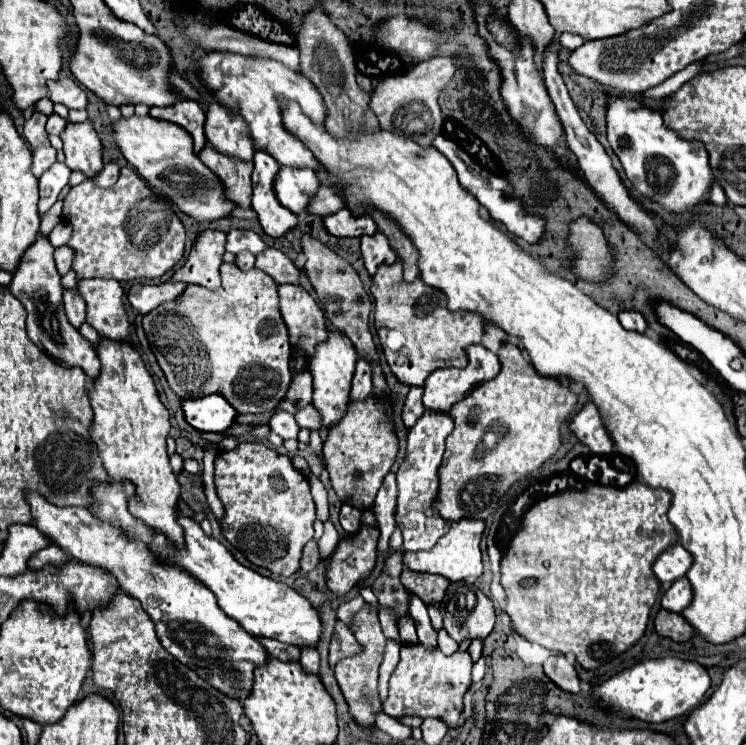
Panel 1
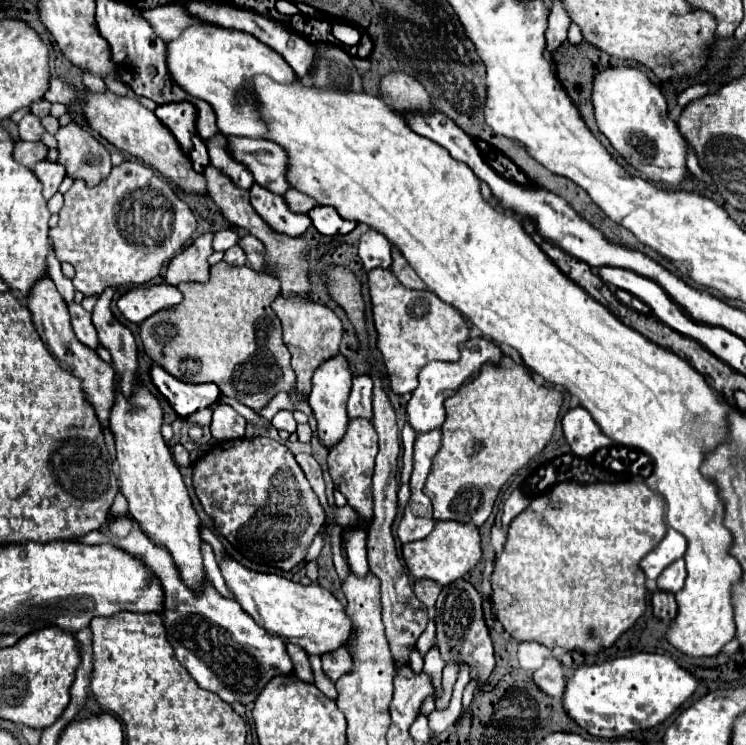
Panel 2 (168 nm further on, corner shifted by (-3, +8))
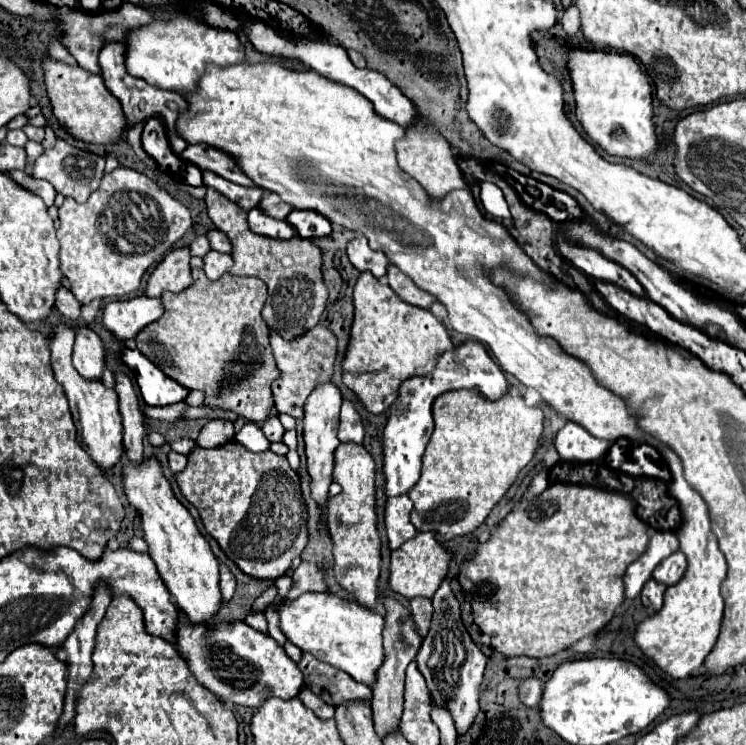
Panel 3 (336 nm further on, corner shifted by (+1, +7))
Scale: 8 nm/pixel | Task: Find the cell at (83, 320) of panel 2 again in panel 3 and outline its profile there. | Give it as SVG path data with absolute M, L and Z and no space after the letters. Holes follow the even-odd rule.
M81 327L75 337L73 347L73 365L77 367L79 375L89 381L99 381L105 369L103 361L103 345L95 331Z

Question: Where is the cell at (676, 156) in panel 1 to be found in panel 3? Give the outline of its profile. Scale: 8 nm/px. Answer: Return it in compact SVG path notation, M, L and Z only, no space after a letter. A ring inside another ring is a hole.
M571 47L567 53L567 69L573 83L577 119L599 147L609 155L629 159L643 159L655 153L657 135L653 125L651 85L633 55Z

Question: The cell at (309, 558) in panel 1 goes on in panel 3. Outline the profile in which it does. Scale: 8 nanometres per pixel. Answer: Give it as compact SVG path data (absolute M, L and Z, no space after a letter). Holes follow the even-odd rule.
M270 586L254 601L251 610L255 612L264 612L267 606L273 602L277 594L278 589L276 586Z

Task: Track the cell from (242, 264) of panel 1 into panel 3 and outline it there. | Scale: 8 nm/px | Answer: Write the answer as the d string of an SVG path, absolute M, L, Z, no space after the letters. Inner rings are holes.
M211 251L211 253L207 253L205 259L203 259L203 271L205 271L205 275L207 275L211 281L215 281L215 279L219 279L219 277L225 273L225 269L229 269L231 261L233 261L233 259L231 259L229 255L219 253L219 251Z

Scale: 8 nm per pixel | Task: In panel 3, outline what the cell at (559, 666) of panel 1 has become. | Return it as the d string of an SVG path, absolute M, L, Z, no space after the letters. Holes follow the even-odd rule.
M531 677L527 681L523 681L519 685L519 701L525 705L525 707L537 707L539 705L539 699L541 699L541 681Z

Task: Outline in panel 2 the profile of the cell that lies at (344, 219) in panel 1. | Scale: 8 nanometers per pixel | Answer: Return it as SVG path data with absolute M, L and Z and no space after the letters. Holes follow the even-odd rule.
M317 206L307 214L313 222L313 226L325 234L325 236L335 236L335 234L349 234L357 222L353 224L353 220L343 220L339 216L339 212L331 206Z

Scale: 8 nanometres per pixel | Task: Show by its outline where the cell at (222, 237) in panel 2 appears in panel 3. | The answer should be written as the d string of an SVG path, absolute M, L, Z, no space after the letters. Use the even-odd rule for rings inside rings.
M199 235L199 237L195 237L195 239L191 241L191 245L189 245L189 251L191 251L191 255L205 257L205 253L209 253L209 251L211 251L207 237L205 237L205 235Z

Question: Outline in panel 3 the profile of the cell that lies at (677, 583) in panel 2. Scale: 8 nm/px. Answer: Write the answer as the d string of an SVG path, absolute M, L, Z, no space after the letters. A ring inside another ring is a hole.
M675 551L655 567L653 579L659 583L665 583L665 585L675 585L683 577L685 569L687 569L685 555L681 551Z

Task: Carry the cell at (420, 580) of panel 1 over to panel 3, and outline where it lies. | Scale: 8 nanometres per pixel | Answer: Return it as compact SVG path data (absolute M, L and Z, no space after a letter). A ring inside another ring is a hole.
M417 597L417 599L411 601L411 617L413 617L413 623L415 623L421 639L425 639L425 635L429 631L431 615L433 615L433 607L431 607L431 601L429 599Z

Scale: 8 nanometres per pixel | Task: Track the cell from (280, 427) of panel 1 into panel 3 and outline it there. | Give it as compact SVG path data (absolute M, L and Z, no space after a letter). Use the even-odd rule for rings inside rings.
M269 417L269 419L261 425L261 431L263 431L263 435L265 435L271 443L281 441L281 437L283 437L283 433L285 433L285 429L283 429L283 425L279 423L277 417Z

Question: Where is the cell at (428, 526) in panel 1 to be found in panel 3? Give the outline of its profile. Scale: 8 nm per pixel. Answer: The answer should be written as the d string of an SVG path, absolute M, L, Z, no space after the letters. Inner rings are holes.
M401 495L397 499L387 499L385 503L385 529L389 537L389 547L397 549L411 537L415 537L415 527L409 521L409 513L413 509L413 503L407 495Z

